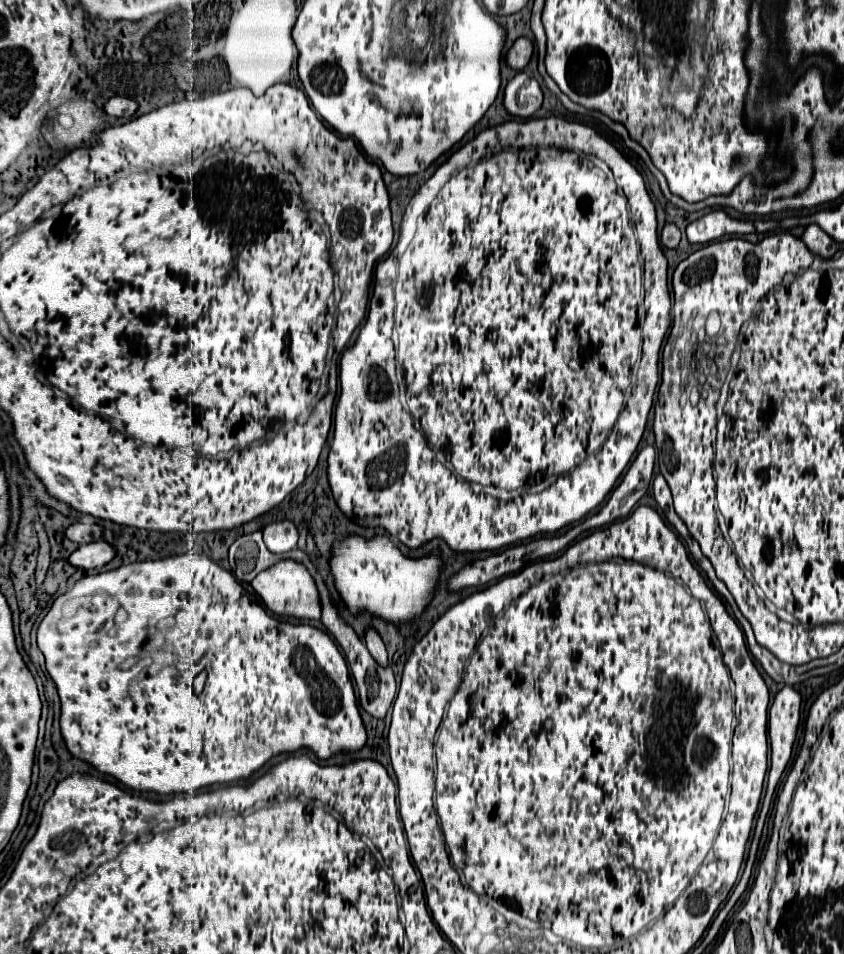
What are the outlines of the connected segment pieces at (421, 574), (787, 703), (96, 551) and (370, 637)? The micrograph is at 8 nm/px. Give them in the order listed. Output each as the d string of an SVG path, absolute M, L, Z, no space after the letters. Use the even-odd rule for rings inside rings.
M351 536L345 542L335 544L331 558L331 574L335 578L335 586L349 610L353 614L357 614L359 610L367 610L373 616L391 620L395 624L409 622L425 610L425 606L433 598L439 566L441 558L437 552L427 558L413 560L403 556L391 540L381 536L375 536L371 540ZM371 564L375 564L377 568L371 568Z
M791 686L777 692L773 706L769 710L769 740L771 740L771 782L779 782L785 772L793 744L797 738L797 728L801 720L801 694Z
M105 540L99 542L91 542L85 546L79 546L71 556L69 562L75 568L83 568L83 570L91 570L91 568L101 568L107 562L111 562L115 558L115 548L111 544L107 544Z
M375 628L365 630L365 646L371 652L371 656L377 660L377 664L387 666L387 650L385 650L385 644Z

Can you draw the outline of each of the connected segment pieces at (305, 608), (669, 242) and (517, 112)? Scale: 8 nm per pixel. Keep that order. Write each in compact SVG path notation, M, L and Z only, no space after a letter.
M279 560L271 568L259 572L253 582L253 590L259 594L259 598L265 602L265 606L279 614L279 616L295 616L299 620L319 620L321 618L321 602L319 602L319 590L315 586L315 580L311 578L305 564L297 560Z
M665 224L661 232L661 244L665 248L677 248L679 242L681 242L681 230L675 224Z
M519 72L505 88L505 108L513 116L529 118L543 104L543 92L535 78L529 78L525 72Z

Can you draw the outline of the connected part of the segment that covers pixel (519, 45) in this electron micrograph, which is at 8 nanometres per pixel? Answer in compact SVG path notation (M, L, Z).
M519 38L507 54L507 64L515 70L521 70L529 64L531 56L533 56L533 42L529 38Z

